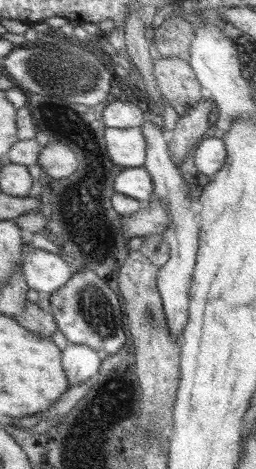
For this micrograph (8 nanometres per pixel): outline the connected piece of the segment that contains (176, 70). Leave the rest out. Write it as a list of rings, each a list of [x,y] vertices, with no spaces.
[[[171,57],[154,60],[153,76],[161,96],[168,100],[179,117],[185,116],[205,96],[192,68],[181,59]]]

